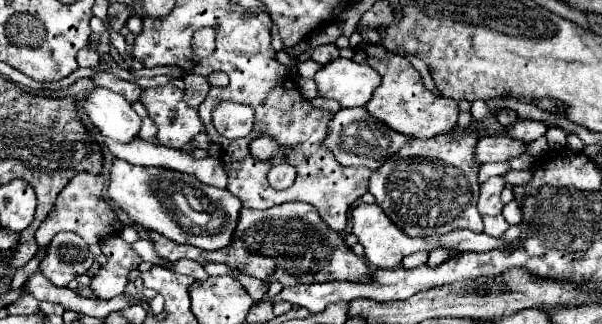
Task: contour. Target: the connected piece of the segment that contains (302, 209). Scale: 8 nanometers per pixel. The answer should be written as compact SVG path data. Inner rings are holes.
M283 203L271 209L241 209L239 223L235 227L235 239L231 245L219 251L203 251L191 245L179 245L157 231L147 231L157 255L179 261L193 259L197 263L225 263L241 273L257 277L265 283L281 283L283 287L301 283L323 283L323 281L355 281L369 283L371 271L361 257L357 257L343 241L343 237L331 231L319 217L315 207L307 203Z

